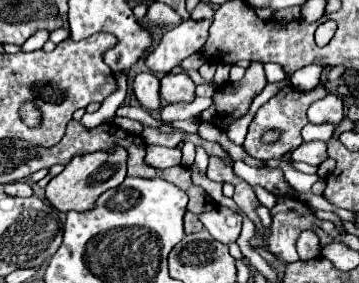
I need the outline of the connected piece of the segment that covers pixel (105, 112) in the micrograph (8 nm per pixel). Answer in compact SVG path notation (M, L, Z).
M117 72L115 76L117 76L119 90L113 92L113 94L101 104L101 108L99 108L97 112L93 112L93 114L85 114L85 116L81 118L81 124L83 124L83 126L93 128L93 126L103 124L107 118L113 118L113 116L115 116L115 110L123 104L123 100L125 100L125 84L127 84L127 76L121 74L121 72Z

